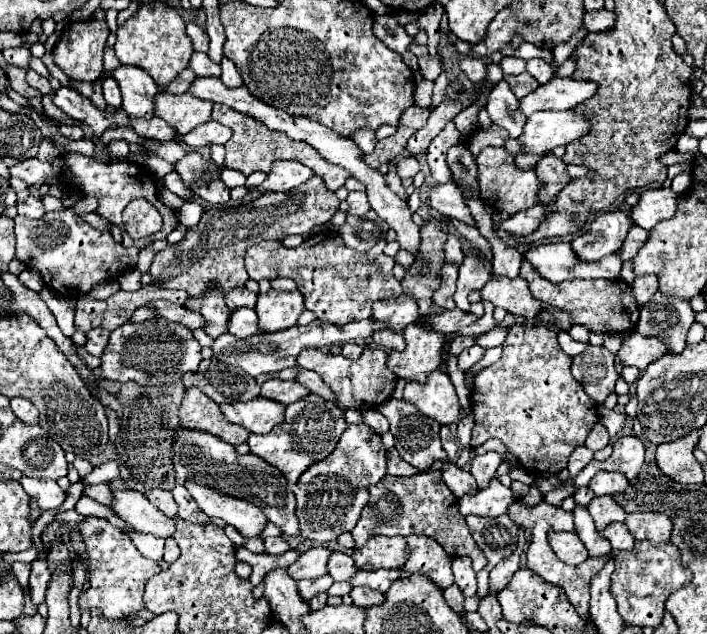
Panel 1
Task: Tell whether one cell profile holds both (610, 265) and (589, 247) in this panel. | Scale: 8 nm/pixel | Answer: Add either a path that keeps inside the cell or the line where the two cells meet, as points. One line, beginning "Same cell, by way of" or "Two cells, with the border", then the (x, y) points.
Two cells, with the border (571, 243), (576, 255), (584, 261), (601, 260), (601, 258), (613, 252), (620, 251)

